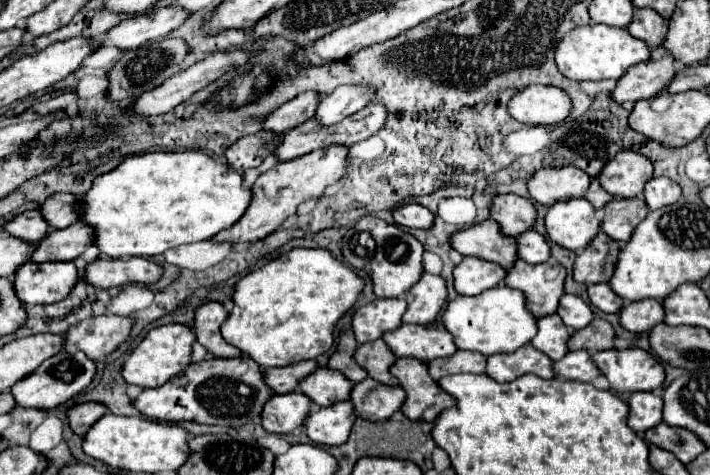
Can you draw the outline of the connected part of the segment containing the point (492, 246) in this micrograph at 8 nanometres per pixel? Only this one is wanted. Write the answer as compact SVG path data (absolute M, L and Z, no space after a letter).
M487 219L469 229L457 231L451 237L451 247L463 255L473 255L485 261L495 261L505 269L511 269L517 257L517 239L503 235L497 221Z

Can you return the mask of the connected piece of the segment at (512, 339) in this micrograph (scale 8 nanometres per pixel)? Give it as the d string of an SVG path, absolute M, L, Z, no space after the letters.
M505 285L489 289L477 297L457 297L451 301L443 313L443 323L455 337L459 349L479 351L483 355L513 353L515 349L527 345L537 333L537 319L527 309L527 299L519 289L509 289Z

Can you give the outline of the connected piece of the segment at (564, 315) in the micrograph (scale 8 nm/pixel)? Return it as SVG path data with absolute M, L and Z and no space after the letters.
M563 295L557 315L563 319L563 323L569 329L583 329L593 321L591 307L577 295Z

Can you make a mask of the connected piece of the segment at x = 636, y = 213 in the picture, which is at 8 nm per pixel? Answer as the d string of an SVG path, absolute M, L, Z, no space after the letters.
M633 197L633 199L613 199L611 203L607 203L607 207L603 209L603 231L619 241L621 245L627 243L637 227L637 223L641 223L649 213L649 207L643 199Z

